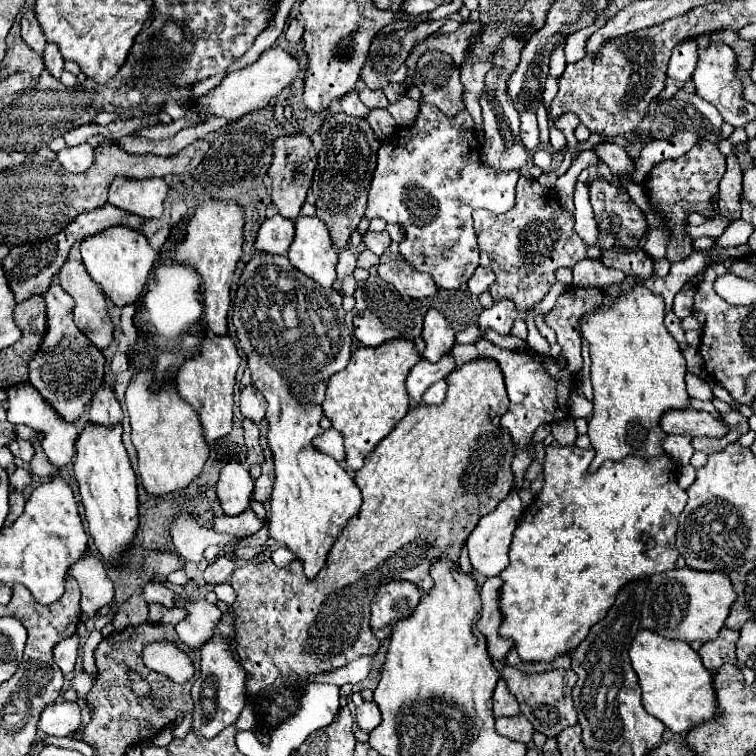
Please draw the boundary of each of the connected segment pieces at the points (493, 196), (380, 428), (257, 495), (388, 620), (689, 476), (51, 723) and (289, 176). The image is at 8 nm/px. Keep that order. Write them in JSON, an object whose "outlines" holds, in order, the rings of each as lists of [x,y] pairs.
{"outlines":[[[[424,103],[420,107],[420,113],[414,121],[412,127],[406,127],[406,129],[400,129],[394,137],[386,139],[378,151],[378,167],[374,171],[374,179],[372,179],[372,185],[370,185],[370,191],[368,191],[368,207],[366,207],[366,217],[368,219],[374,219],[374,217],[382,217],[384,221],[388,223],[398,223],[406,229],[406,237],[404,241],[400,243],[400,255],[420,273],[428,273],[438,287],[444,287],[444,289],[460,289],[470,277],[472,273],[476,271],[478,267],[478,243],[476,243],[476,235],[474,235],[474,227],[472,227],[472,211],[474,209],[486,209],[490,213],[506,213],[512,209],[514,205],[514,189],[516,189],[516,181],[520,177],[520,171],[508,171],[508,173],[502,173],[502,171],[496,171],[492,167],[488,167],[486,163],[482,163],[480,159],[480,143],[476,141],[476,135],[474,135],[474,123],[472,123],[472,117],[468,115],[468,111],[462,111],[460,115],[454,115],[454,117],[446,117],[436,105],[430,105],[430,103]]],[[[396,339],[380,347],[358,347],[352,353],[348,367],[328,379],[322,413],[332,421],[332,427],[342,433],[346,449],[346,469],[358,471],[364,457],[396,427],[408,413],[410,399],[406,391],[406,377],[420,361],[412,341]]],[[[264,447],[264,457],[266,463],[262,465],[262,475],[256,479],[256,487],[254,487],[254,499],[262,503],[270,497],[274,487],[274,463],[272,463],[272,451],[268,451],[268,447]]],[[[390,581],[388,585],[378,587],[374,601],[370,605],[372,611],[372,627],[380,629],[384,625],[396,623],[396,619],[408,617],[418,605],[422,593],[410,581]]],[[[682,465],[680,467],[680,475],[678,475],[678,483],[682,489],[688,489],[696,479],[696,469],[692,465]]],[[[62,701],[62,703],[52,703],[42,711],[40,725],[38,725],[46,735],[54,737],[68,737],[80,727],[80,707],[78,703]]],[[[306,135],[278,137],[274,141],[274,159],[268,169],[268,177],[272,179],[272,203],[278,207],[278,213],[284,219],[296,219],[300,207],[306,199],[306,191],[312,183],[312,175],[316,169],[316,149]]]]}

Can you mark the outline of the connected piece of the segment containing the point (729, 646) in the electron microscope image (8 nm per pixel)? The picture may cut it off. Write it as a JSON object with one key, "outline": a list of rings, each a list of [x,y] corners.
{"outline":[[[722,627],[718,639],[708,641],[700,647],[698,655],[710,675],[716,675],[718,667],[724,663],[736,665],[736,641],[738,641],[738,631]]]}

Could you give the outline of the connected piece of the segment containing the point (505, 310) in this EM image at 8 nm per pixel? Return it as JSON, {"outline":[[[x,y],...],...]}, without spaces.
{"outline":[[[498,299],[494,301],[492,307],[480,311],[478,323],[482,331],[486,327],[492,327],[500,335],[508,335],[516,317],[520,317],[520,311],[516,311],[516,305],[510,299]]]}

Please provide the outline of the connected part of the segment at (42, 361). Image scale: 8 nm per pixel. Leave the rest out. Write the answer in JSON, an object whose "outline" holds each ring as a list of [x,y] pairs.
{"outline":[[[54,281],[50,285],[50,289],[44,295],[46,301],[46,335],[42,339],[42,345],[36,351],[34,361],[30,361],[28,369],[30,369],[30,383],[34,385],[34,389],[44,397],[46,403],[50,403],[50,407],[68,423],[74,423],[76,419],[80,419],[80,415],[86,411],[86,407],[92,401],[92,395],[106,383],[106,375],[104,375],[104,355],[102,351],[74,325],[72,321],[72,307],[74,301],[72,297]]]}

